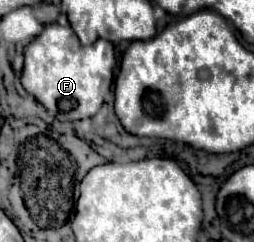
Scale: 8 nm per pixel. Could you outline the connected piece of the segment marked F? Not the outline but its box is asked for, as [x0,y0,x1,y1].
[22,24,116,120]

